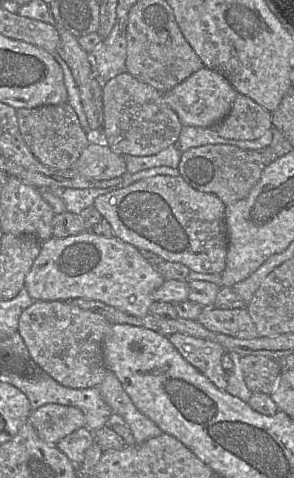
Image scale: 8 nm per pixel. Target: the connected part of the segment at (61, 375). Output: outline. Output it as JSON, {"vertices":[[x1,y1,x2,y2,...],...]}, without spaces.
{"vertices":[[34,301,20,315,18,333,28,352,34,371,44,371,60,385,71,389,99,386,108,371,103,356,103,343,111,328,102,315,73,306,66,301]]}

